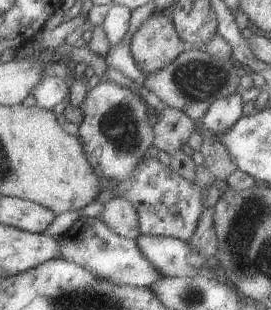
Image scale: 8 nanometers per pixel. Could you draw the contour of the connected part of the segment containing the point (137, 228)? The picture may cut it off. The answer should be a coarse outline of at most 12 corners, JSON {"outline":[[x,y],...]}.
{"outline":[[124,196],[107,201],[99,218],[136,241],[138,209]]}

